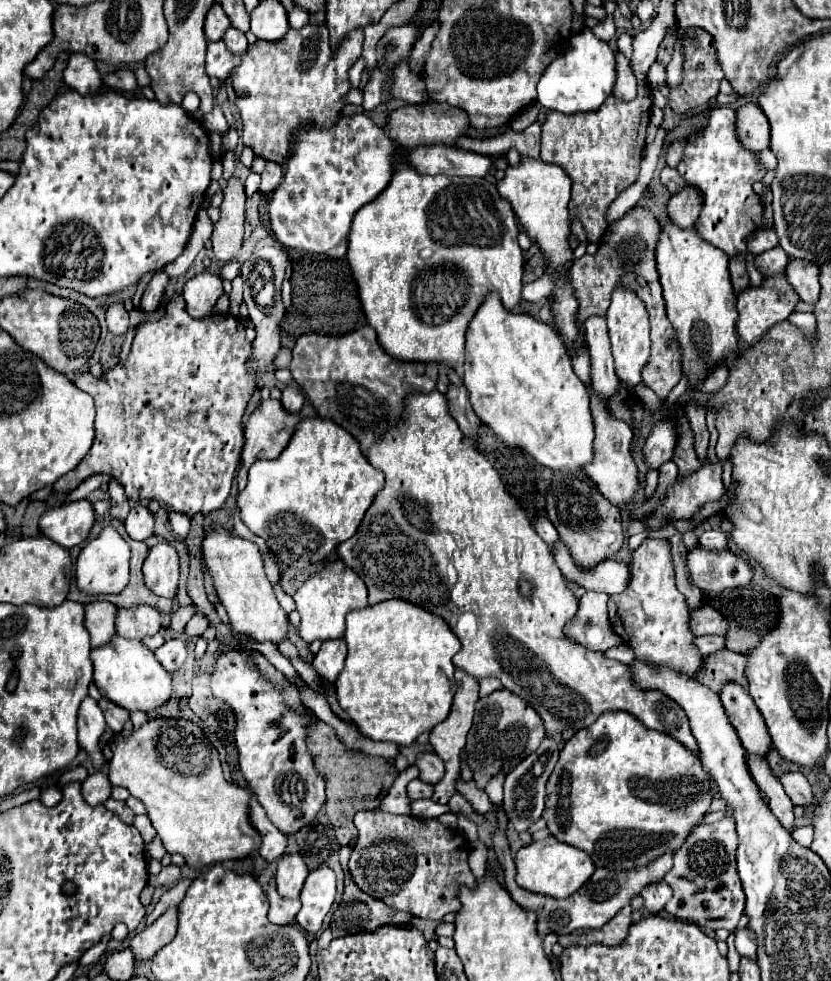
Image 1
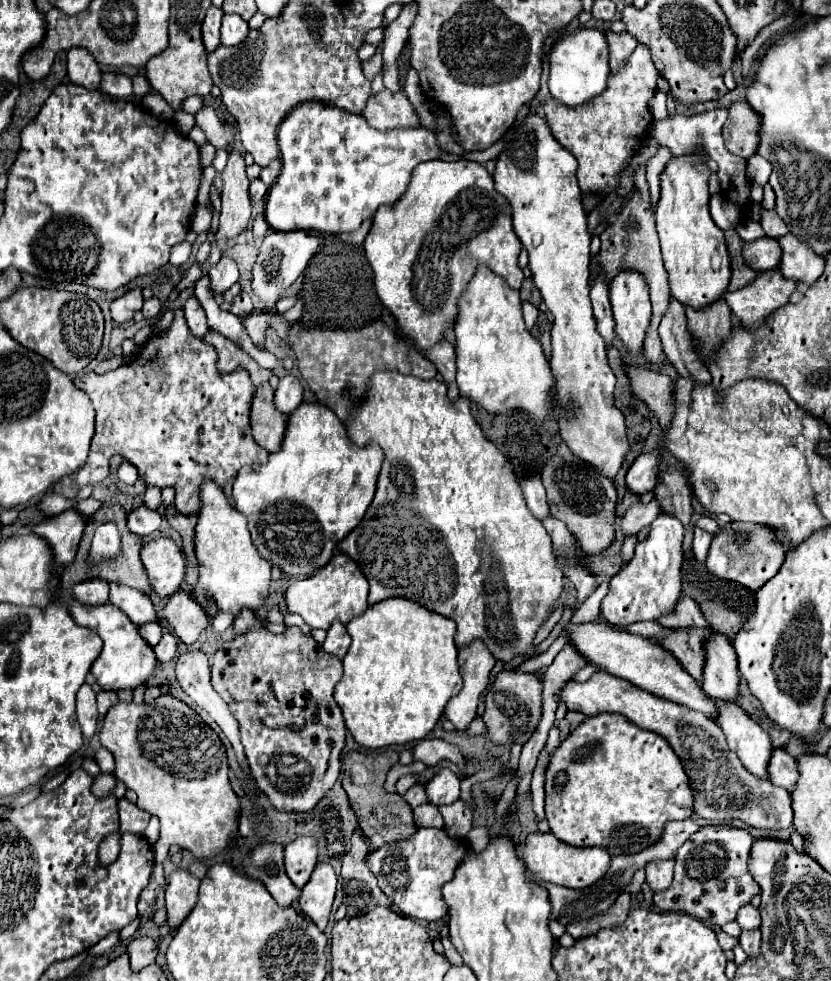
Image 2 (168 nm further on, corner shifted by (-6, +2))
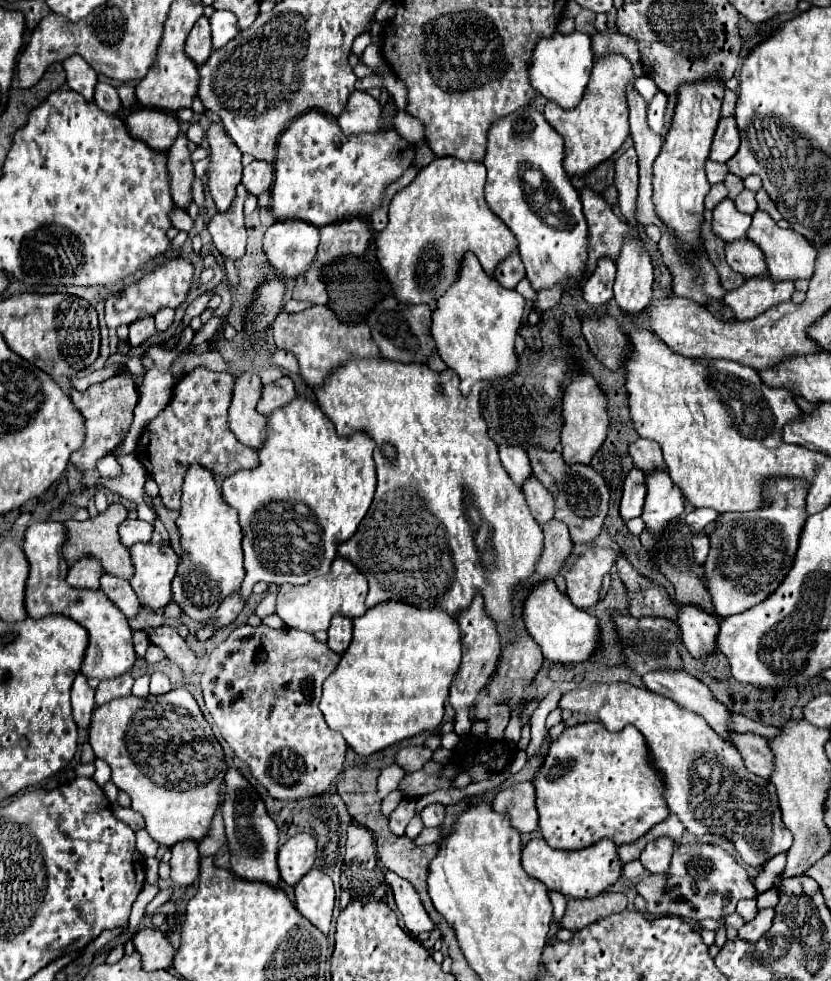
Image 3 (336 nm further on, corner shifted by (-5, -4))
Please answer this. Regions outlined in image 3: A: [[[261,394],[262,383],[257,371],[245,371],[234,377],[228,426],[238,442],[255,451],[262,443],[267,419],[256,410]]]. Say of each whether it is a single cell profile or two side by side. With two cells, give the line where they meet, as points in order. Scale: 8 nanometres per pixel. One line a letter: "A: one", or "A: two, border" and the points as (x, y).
A: one

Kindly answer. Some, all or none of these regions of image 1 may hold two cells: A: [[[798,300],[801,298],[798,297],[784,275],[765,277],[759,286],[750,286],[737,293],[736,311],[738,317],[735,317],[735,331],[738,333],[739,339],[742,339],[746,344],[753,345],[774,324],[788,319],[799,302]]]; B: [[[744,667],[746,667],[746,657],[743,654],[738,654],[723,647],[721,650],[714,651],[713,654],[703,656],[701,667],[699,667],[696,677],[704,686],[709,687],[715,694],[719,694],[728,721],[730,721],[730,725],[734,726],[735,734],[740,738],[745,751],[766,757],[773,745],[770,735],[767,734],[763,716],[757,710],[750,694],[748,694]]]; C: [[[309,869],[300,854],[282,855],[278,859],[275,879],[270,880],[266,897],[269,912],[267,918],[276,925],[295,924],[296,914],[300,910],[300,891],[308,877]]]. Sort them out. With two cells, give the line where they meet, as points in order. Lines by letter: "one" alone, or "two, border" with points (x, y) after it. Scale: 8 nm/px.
A: one
B: two, border (746, 687), (738, 681), (728, 679), (718, 689), (719, 693)
C: two, border (275, 879), (276, 889), (284, 897), (298, 899)

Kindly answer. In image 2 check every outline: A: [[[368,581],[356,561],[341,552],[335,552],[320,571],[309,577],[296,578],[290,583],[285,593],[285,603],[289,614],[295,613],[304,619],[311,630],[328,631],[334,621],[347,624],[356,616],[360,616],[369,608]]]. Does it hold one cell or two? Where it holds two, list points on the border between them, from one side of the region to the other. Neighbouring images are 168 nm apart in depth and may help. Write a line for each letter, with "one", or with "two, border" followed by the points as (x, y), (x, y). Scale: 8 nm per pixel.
A: one

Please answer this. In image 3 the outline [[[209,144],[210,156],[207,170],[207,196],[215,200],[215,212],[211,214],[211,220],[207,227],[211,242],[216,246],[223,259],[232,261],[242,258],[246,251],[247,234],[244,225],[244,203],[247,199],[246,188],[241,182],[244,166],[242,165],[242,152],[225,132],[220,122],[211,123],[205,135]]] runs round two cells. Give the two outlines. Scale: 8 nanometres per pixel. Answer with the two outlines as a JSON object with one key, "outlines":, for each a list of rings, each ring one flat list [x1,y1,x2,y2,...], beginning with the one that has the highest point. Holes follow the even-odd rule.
{"outlines":[[[220,122,211,123,205,135,209,144,210,156,207,170,207,196,215,200,215,212,221,213,229,210,235,197,236,187,240,184,244,166,242,165,242,152,225,132,223,124]],[[242,184,237,185,229,210,213,212,212,219,206,226,211,242,223,259,235,261,245,254,247,234,244,225,244,203,247,196,246,188]]]}

